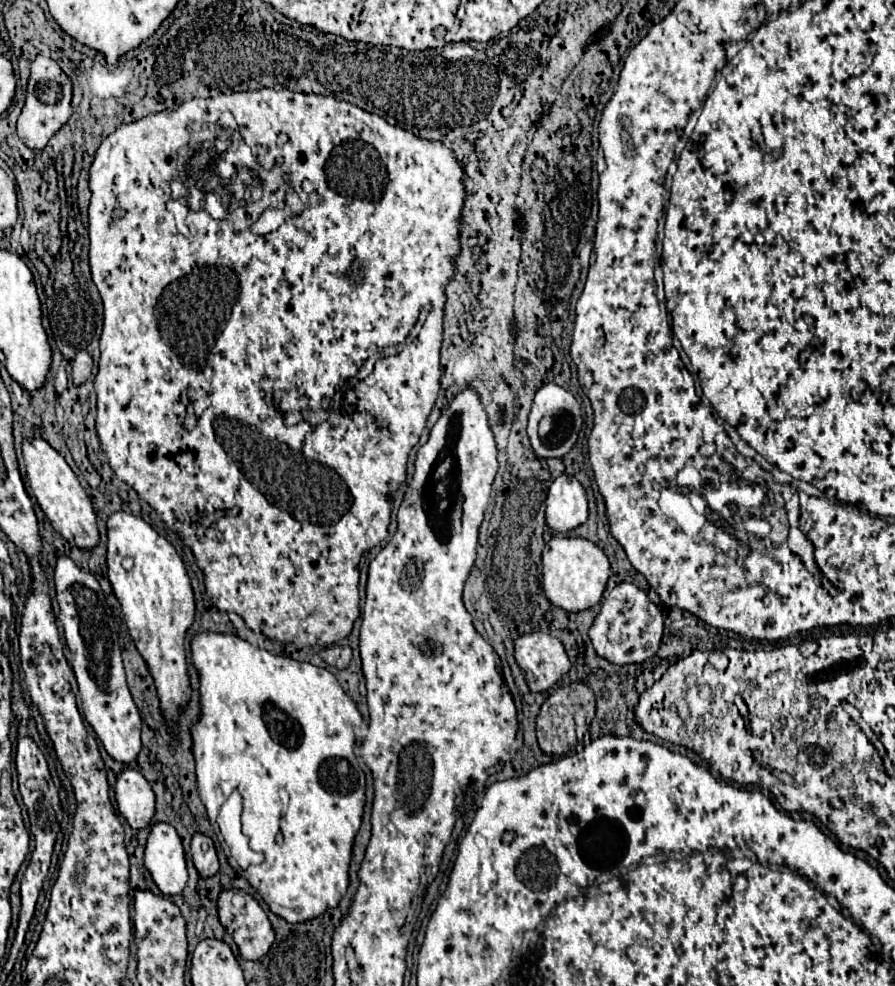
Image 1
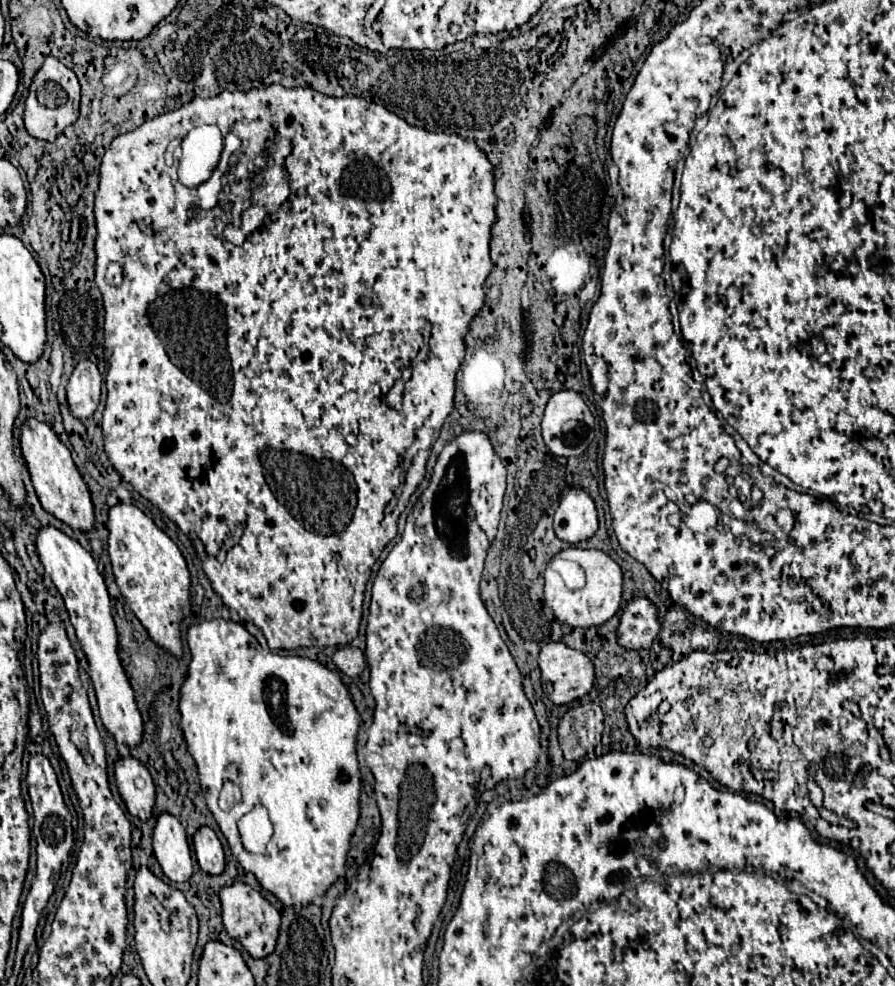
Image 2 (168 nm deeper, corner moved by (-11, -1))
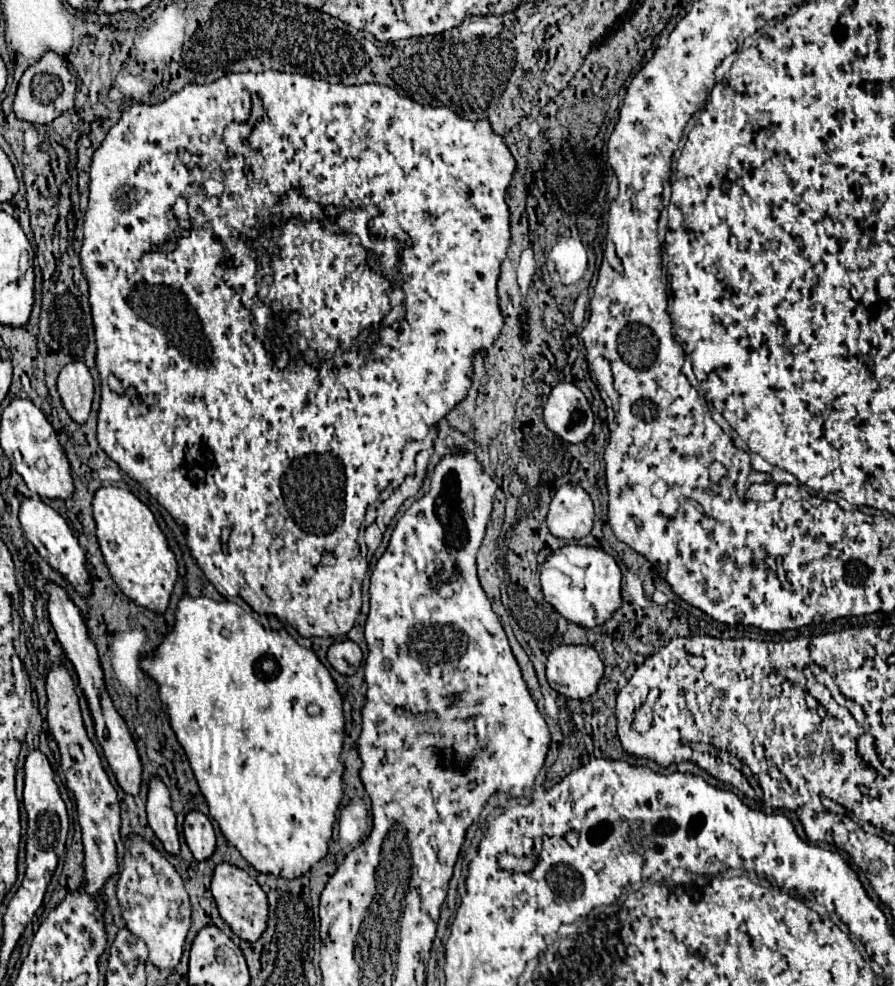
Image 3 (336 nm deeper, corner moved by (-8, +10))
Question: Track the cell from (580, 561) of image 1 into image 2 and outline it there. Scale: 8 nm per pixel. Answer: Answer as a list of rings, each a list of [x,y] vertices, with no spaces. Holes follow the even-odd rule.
[[[577,546],[561,550],[559,556],[565,560],[571,560],[583,568],[585,586],[571,590],[565,586],[563,578],[555,570],[547,568],[545,570],[545,600],[551,606],[551,610],[555,612],[555,616],[573,628],[577,628],[577,626],[589,628],[589,626],[599,626],[599,624],[607,622],[617,612],[617,608],[621,604],[623,574],[621,574],[619,564],[615,560],[611,560],[601,550],[587,550],[587,548],[577,548]]]

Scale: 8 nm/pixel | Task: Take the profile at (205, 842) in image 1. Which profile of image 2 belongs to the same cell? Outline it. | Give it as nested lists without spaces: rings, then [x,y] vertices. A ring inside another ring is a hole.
[[[207,826],[199,828],[197,834],[193,836],[193,846],[195,846],[197,862],[203,872],[207,872],[207,874],[223,872],[223,868],[225,868],[223,846],[211,828],[207,828]]]

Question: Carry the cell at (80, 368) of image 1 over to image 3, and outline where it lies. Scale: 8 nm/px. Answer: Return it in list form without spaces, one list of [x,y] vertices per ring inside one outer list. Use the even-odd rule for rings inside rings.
[[[80,361],[66,365],[58,377],[58,395],[68,415],[78,423],[86,423],[94,395],[94,383],[88,367]]]

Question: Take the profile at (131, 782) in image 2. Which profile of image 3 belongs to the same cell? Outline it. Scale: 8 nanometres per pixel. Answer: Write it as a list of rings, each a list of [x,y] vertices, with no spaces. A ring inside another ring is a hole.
[[[48,581],[46,583],[46,593],[48,593],[48,613],[50,613],[50,623],[56,631],[56,637],[62,645],[62,651],[66,655],[66,659],[74,665],[74,671],[78,675],[78,685],[86,697],[86,703],[88,703],[88,709],[92,713],[92,719],[94,719],[94,729],[96,729],[96,737],[102,745],[102,751],[104,751],[104,757],[108,759],[110,763],[110,769],[112,773],[116,775],[116,781],[118,785],[130,793],[130,795],[138,795],[140,791],[140,781],[142,781],[142,765],[140,765],[140,757],[138,757],[138,751],[136,751],[136,745],[134,745],[134,739],[124,723],[124,719],[118,715],[108,691],[106,691],[106,685],[104,685],[104,671],[100,667],[100,659],[98,659],[98,651],[96,651],[96,645],[94,641],[90,639],[88,635],[88,629],[86,629],[86,623],[80,615],[80,609],[74,605],[74,601],[68,597],[68,593],[56,585],[54,581]]]

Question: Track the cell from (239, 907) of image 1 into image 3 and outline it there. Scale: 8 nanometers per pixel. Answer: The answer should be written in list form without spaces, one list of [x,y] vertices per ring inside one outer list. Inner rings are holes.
[[[220,863],[214,869],[212,875],[212,885],[210,891],[216,899],[220,917],[230,925],[230,929],[244,941],[256,941],[260,933],[266,929],[266,917],[268,917],[268,899],[266,893],[260,889],[260,885],[242,869],[230,865],[230,863]]]

